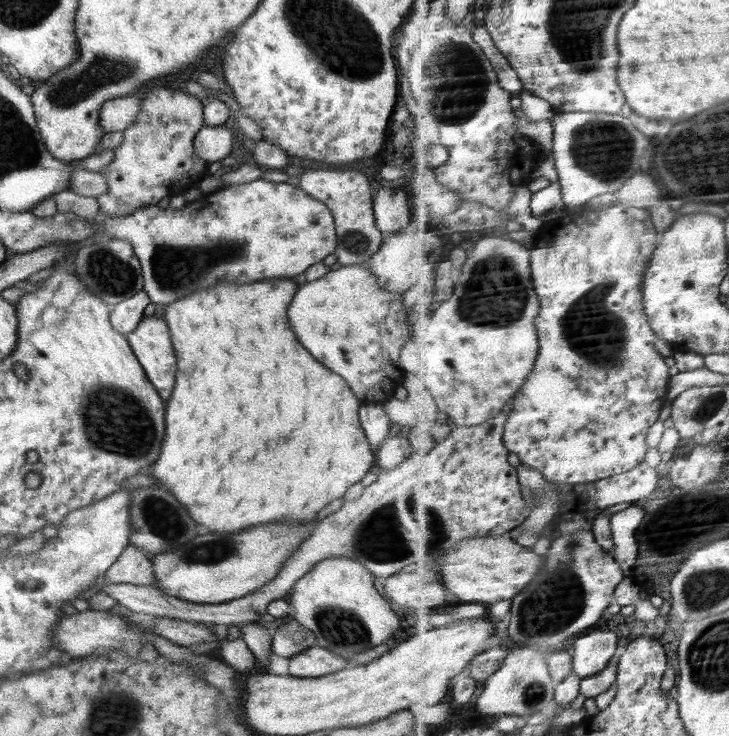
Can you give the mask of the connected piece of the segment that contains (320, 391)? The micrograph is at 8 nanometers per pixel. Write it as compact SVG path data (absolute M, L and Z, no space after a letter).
M264 280L242 286L216 284L212 288L200 289L165 306L164 320L168 325L171 343L175 350L178 374L176 374L176 386L172 398L166 406L166 438L160 456L152 466L150 476L154 476L170 494L176 496L176 500L188 510L194 522L210 528L212 533L220 532L221 535L232 536L235 532L256 525L314 522L318 514L323 514L327 509L341 502L346 490L366 477L374 464L373 450L358 420L361 400L358 400L343 378L330 372L326 366L314 360L306 352L306 348L302 348L302 344L298 342L298 338L294 336L288 324L286 306L294 298L296 290L298 286L290 280Z

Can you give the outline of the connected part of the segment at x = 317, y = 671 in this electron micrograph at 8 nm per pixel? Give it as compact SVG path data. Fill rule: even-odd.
M318 645L311 646L288 660L290 676L298 678L323 677L351 665L349 660Z

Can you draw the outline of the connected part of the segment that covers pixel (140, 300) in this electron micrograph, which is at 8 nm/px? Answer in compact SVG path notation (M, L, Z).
M142 289L134 296L112 306L109 317L112 326L123 335L132 332L145 317L145 308L151 303L147 292Z

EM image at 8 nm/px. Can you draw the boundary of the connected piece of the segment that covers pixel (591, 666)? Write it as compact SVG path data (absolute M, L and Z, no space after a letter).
M590 630L570 646L575 651L574 670L583 679L605 671L616 656L618 634L614 630Z

